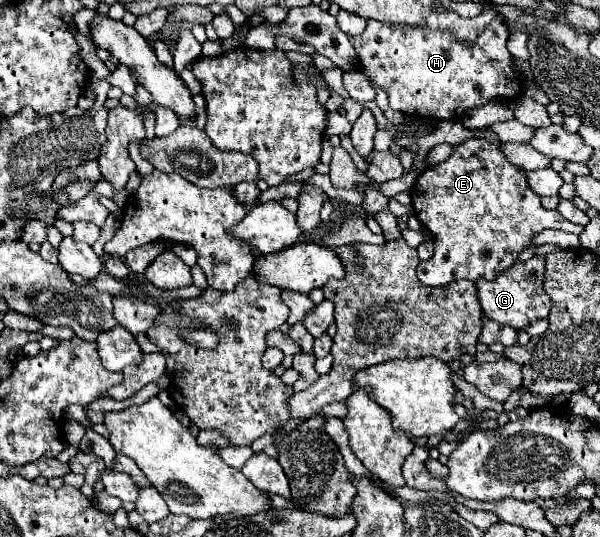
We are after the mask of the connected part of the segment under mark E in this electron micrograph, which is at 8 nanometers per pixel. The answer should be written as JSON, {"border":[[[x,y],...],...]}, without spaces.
{"border":[[[480,138],[466,140],[452,150],[450,158],[426,168],[416,178],[414,190],[410,194],[416,218],[422,220],[422,226],[434,238],[434,256],[428,262],[420,262],[418,266],[418,278],[426,286],[446,286],[448,282],[458,278],[468,278],[472,282],[476,282],[478,278],[494,280],[500,272],[504,272],[518,260],[518,254],[538,232],[544,229],[555,230],[556,225],[557,229],[579,236],[584,229],[583,226],[562,219],[561,214],[555,214],[556,210],[544,209],[540,196],[528,186],[526,174],[504,158],[502,146],[498,142],[492,144]]]}

